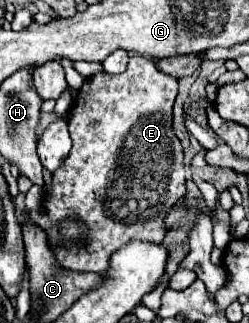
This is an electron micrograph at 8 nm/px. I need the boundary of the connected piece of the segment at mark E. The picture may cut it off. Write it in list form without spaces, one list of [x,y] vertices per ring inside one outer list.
[[[132,55],[128,69],[120,75],[100,73],[86,79],[78,99],[72,103],[68,129],[74,141],[70,155],[60,169],[52,175],[52,191],[46,205],[46,213],[52,221],[64,221],[62,235],[72,239],[80,233],[74,223],[66,223],[68,217],[78,217],[88,227],[90,243],[86,247],[62,247],[56,249],[56,261],[64,269],[106,273],[112,251],[118,251],[130,241],[162,243],[166,229],[164,217],[172,205],[186,193],[184,185],[184,153],[178,137],[172,131],[172,105],[178,95],[178,79],[158,69],[158,59],[146,59],[146,55]]]

